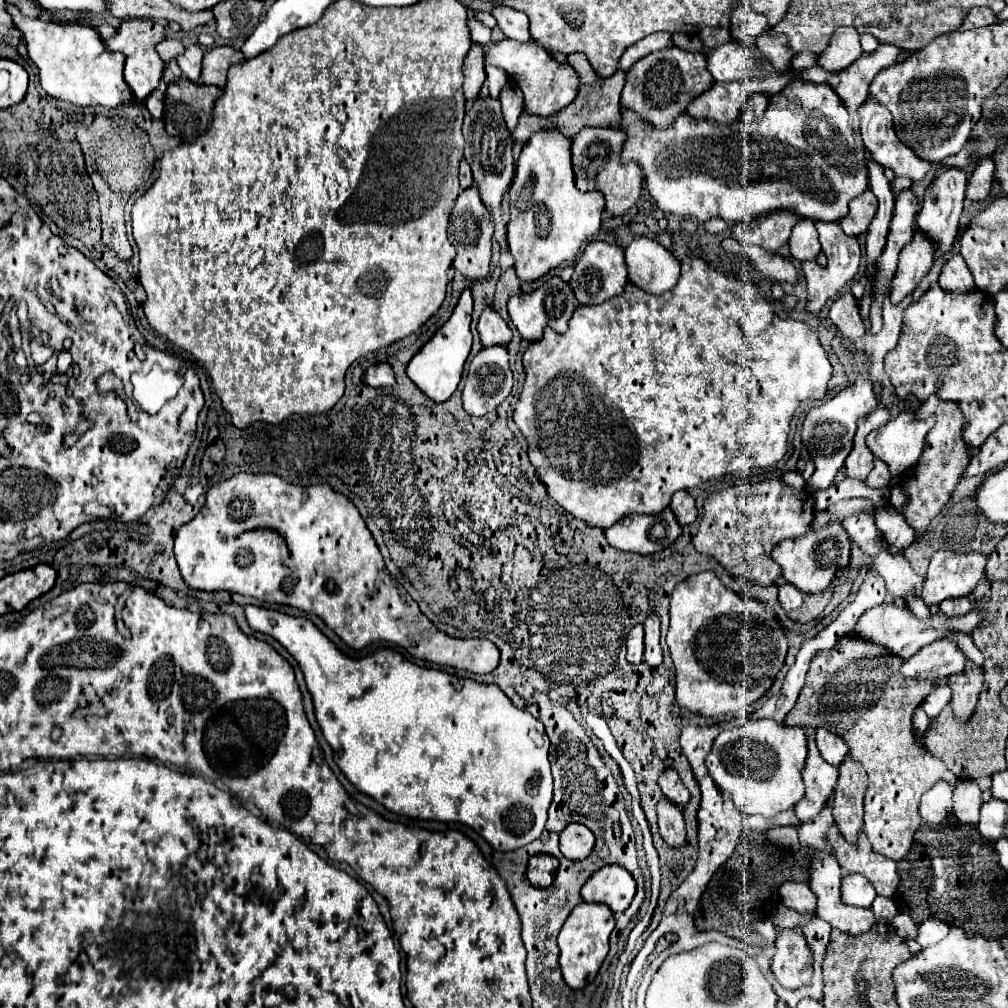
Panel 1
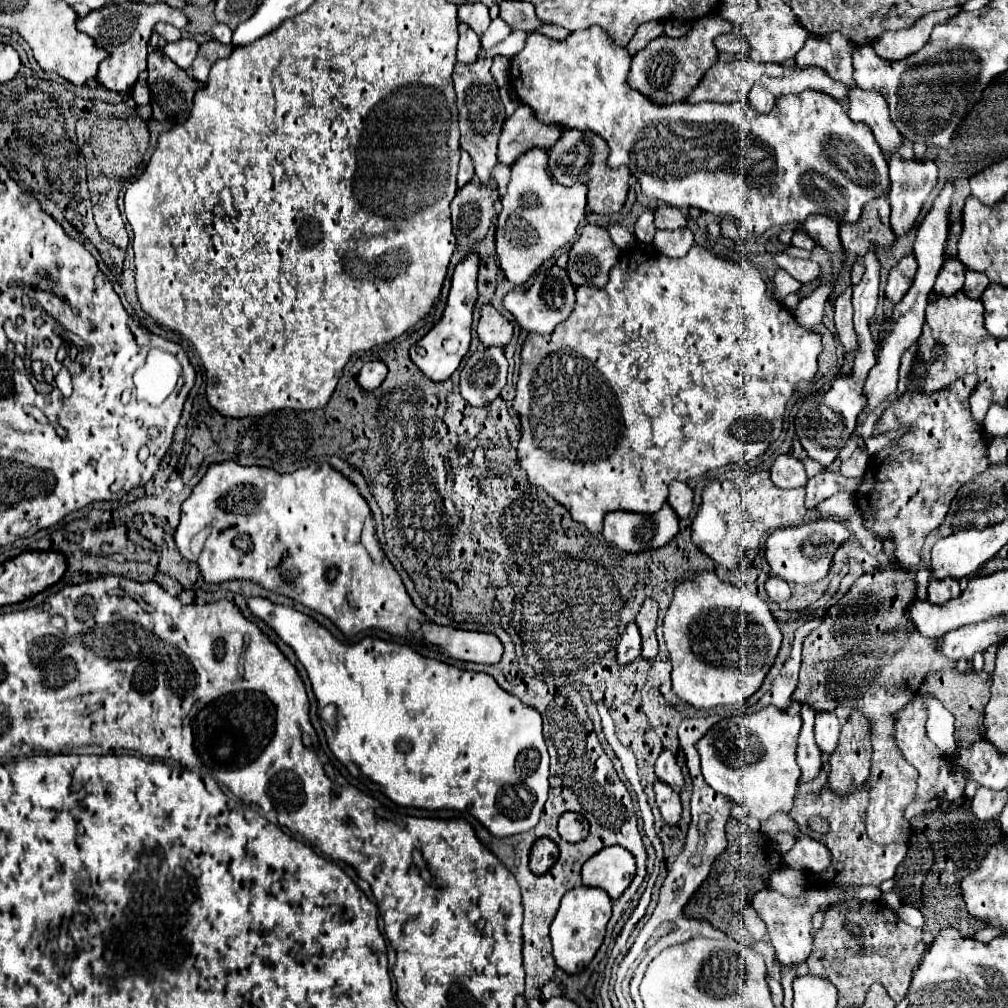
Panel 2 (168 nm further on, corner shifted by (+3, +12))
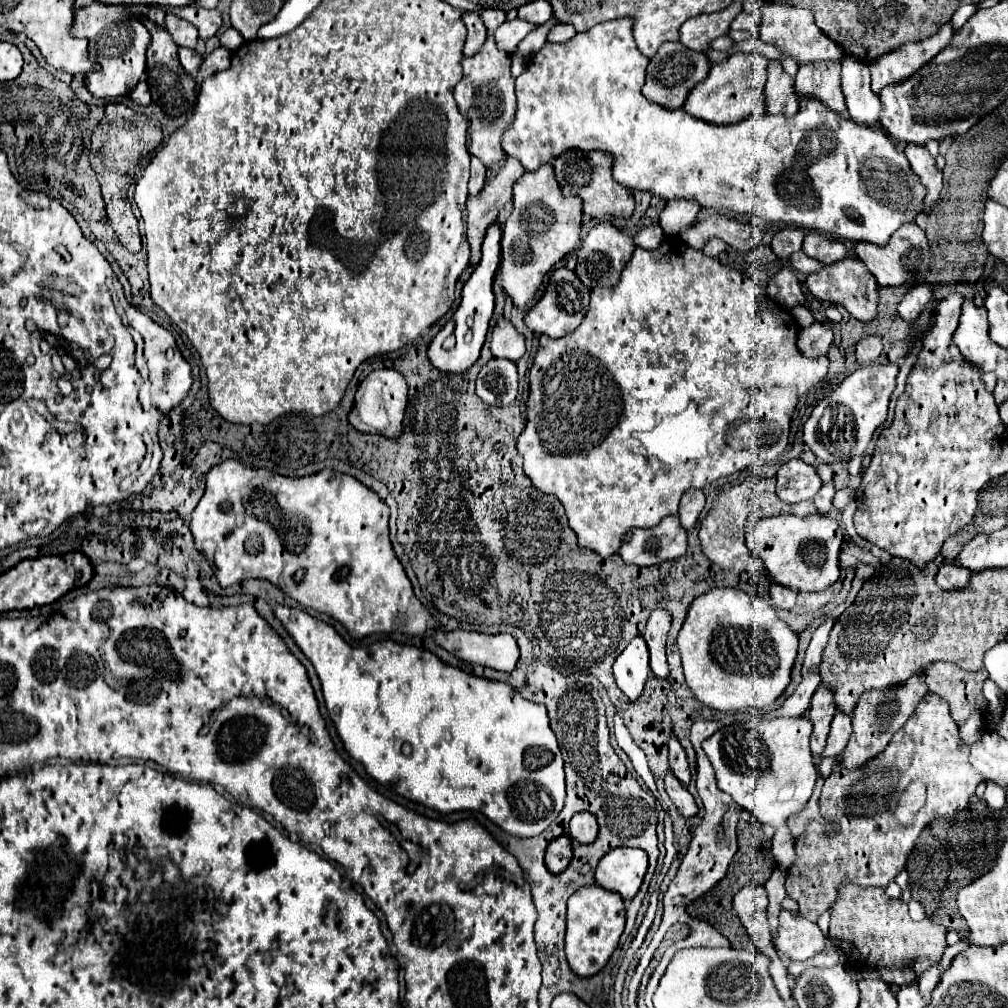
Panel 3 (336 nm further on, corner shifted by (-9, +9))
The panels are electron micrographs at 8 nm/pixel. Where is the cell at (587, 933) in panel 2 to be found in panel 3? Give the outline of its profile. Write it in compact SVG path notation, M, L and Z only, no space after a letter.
M598 885L582 887L568 899L566 917L566 959L578 977L596 975L618 947L624 931L624 901L618 893L610 893Z

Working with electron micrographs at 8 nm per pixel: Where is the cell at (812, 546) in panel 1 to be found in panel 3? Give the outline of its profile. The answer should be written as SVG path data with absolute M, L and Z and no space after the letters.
M796 515L756 519L756 523L746 529L746 545L764 563L766 571L776 583L796 591L824 591L834 585L840 575L838 555L842 535L822 535L819 527L840 529L840 525L828 517L814 517L806 521Z

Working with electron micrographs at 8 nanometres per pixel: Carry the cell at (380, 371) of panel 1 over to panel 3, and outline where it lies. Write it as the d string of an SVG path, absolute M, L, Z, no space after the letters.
M394 369L372 371L360 385L354 397L354 407L348 413L348 423L360 433L382 435L386 439L398 439L404 431L404 413L408 405L408 383L402 373Z

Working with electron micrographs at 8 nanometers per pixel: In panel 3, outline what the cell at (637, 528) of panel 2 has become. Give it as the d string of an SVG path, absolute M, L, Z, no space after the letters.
M670 515L654 529L632 529L624 537L620 557L638 567L652 567L664 561L674 561L686 553L686 531L678 517Z

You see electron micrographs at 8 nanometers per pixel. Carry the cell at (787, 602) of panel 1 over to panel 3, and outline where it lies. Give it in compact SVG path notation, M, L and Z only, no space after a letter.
M774 585L770 587L770 597L774 601L774 607L780 607L780 609L792 609L794 603L796 603L796 591L792 589L786 589L782 585Z

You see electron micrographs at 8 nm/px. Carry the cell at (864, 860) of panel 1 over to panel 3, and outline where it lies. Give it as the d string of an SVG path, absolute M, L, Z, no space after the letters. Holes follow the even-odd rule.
M926 693L922 701L918 703L914 715L910 717L910 729L902 727L894 733L890 739L888 747L868 761L866 765L858 769L846 769L840 763L834 765L832 775L824 781L822 787L822 797L820 797L820 815L826 821L832 821L838 825L834 835L826 835L822 825L816 821L810 821L806 831L796 839L794 849L796 849L796 861L788 869L786 877L786 895L792 897L798 903L798 913L806 917L808 921L816 921L824 911L834 905L838 897L838 885L842 883L856 883L862 887L886 887L898 873L904 869L904 863L920 835L920 831L936 817L944 815L954 815L962 811L968 805L968 799L974 795L978 783L982 781L982 775L974 771L974 767L968 761L970 747L960 739L958 725L950 715L948 701L944 701L936 693ZM912 781L922 781L928 791L926 805L916 813L914 823L910 825L900 825L894 819L894 811L898 807L898 799L902 791L908 789Z

